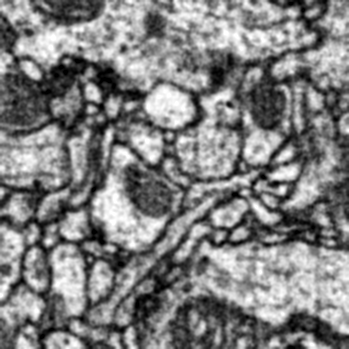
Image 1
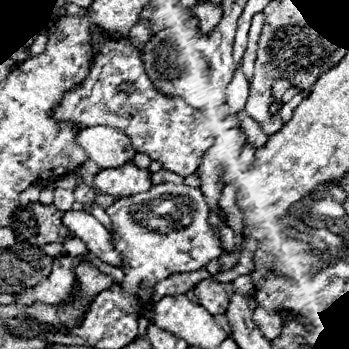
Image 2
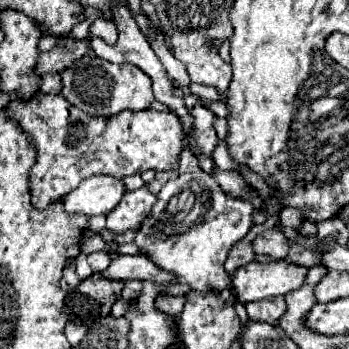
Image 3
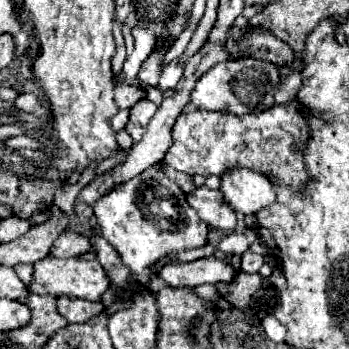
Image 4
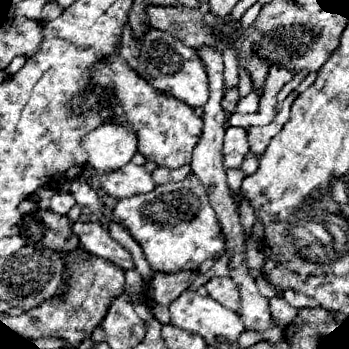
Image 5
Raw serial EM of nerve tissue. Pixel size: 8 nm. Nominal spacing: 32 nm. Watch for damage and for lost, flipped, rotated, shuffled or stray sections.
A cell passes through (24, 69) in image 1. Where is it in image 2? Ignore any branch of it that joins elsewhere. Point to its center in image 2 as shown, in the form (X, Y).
(1, 238)

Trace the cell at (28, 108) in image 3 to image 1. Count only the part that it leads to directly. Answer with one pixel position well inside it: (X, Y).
(208, 149)

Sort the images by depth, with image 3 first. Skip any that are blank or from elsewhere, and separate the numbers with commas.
3, 2, 4, 5, 1

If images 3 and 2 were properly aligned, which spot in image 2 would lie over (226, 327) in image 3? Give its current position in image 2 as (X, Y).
(122, 330)

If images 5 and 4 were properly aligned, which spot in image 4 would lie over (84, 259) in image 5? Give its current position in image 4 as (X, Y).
(202, 295)

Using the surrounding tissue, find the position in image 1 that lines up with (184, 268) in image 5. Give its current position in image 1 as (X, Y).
(99, 230)

